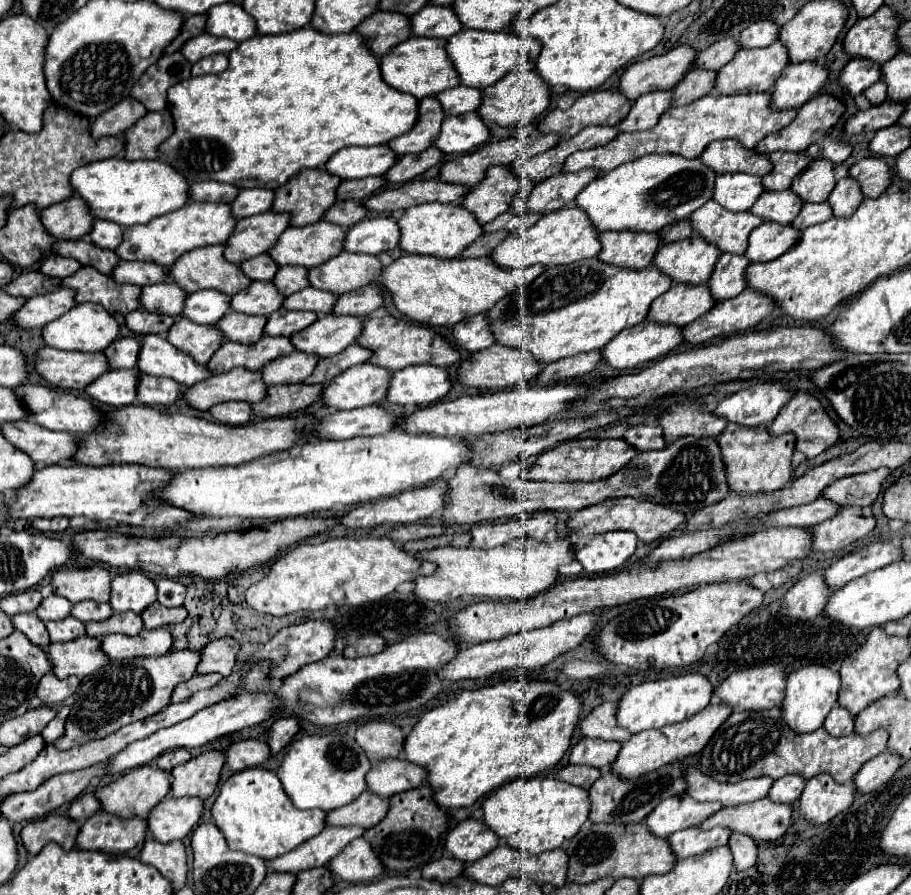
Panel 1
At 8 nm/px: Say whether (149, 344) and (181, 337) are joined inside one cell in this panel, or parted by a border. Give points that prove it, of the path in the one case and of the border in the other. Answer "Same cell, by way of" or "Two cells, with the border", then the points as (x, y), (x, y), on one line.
Two cells, with the border (166, 339), (170, 345), (192, 357), (198, 365), (206, 366)

